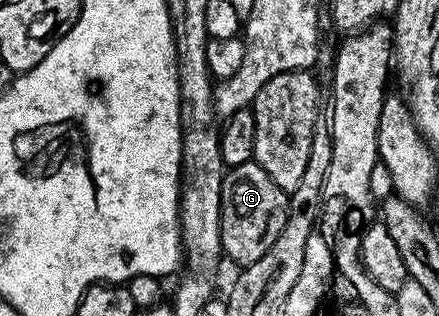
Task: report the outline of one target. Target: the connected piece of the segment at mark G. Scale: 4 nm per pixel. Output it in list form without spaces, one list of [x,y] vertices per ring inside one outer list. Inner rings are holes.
[[[249,160],[240,165],[230,166],[223,174],[221,183],[221,243],[226,260],[236,261],[239,267],[257,263],[277,235],[281,235],[281,227],[285,227],[289,195],[255,160]]]

